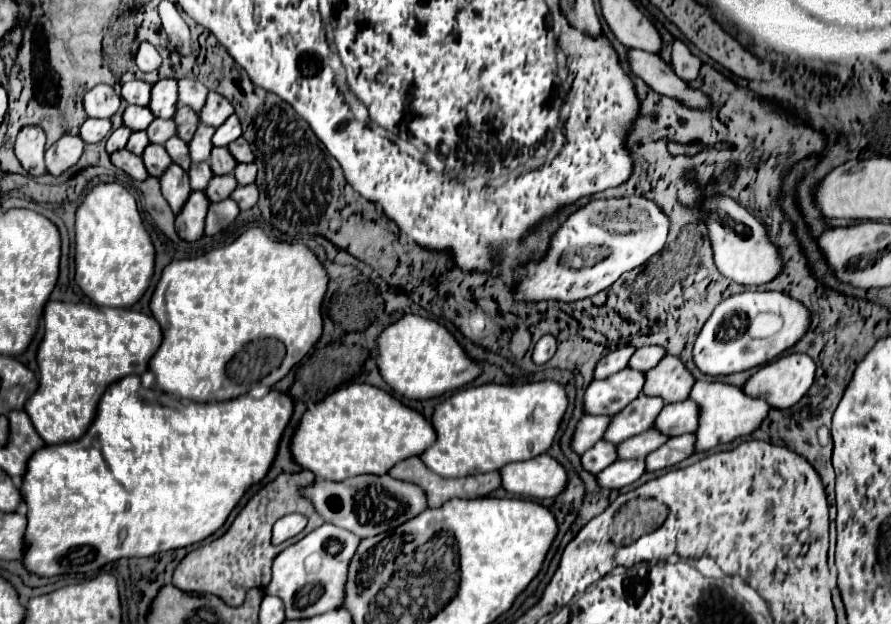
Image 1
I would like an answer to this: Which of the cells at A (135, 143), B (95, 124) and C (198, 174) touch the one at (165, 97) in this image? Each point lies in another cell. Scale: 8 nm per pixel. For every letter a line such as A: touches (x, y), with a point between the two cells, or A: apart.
A: apart
B: apart
C: apart

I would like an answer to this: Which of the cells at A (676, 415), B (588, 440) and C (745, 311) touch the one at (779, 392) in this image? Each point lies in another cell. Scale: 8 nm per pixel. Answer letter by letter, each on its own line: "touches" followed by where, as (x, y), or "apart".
A: apart
B: apart
C: touches (773, 359)

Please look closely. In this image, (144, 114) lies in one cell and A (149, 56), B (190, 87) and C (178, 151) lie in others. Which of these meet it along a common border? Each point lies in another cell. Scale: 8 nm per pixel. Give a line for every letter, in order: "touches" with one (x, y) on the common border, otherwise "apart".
A: apart
B: apart
C: apart

